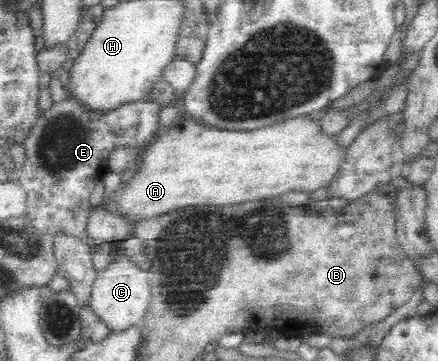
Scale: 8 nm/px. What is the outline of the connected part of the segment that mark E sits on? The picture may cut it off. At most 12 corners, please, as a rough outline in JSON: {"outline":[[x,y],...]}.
{"outline":[[66,98],[24,143],[24,220],[89,237],[89,199],[119,146],[161,132],[147,98],[110,113]]}

